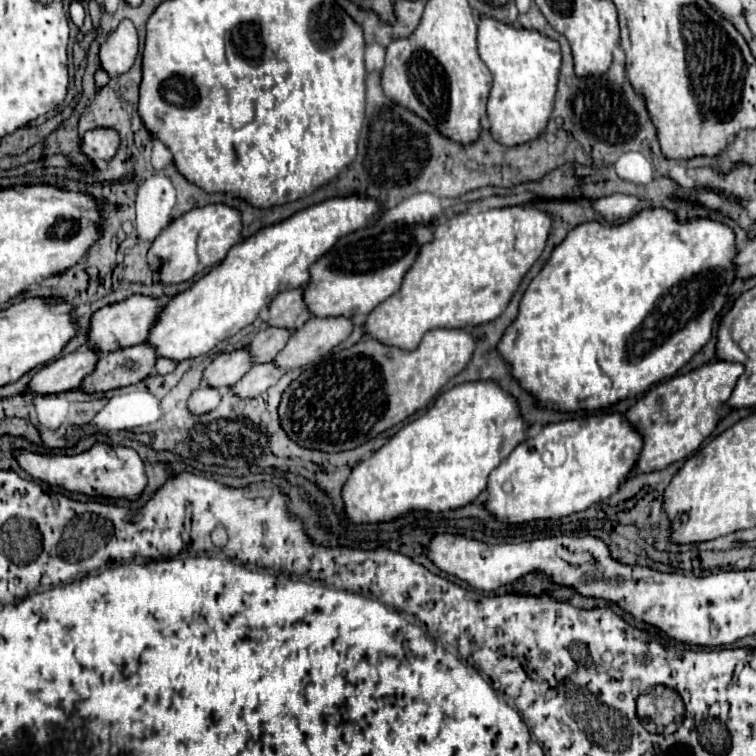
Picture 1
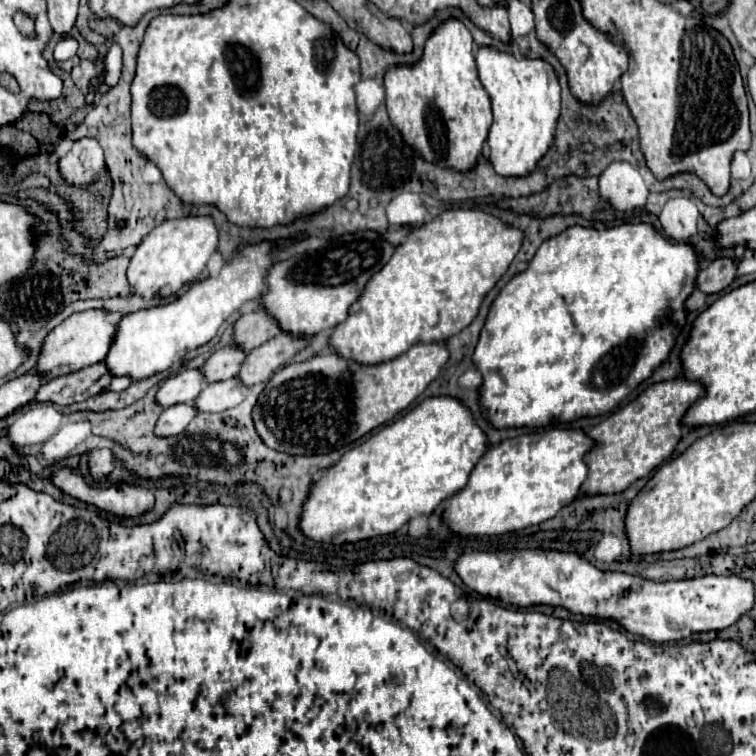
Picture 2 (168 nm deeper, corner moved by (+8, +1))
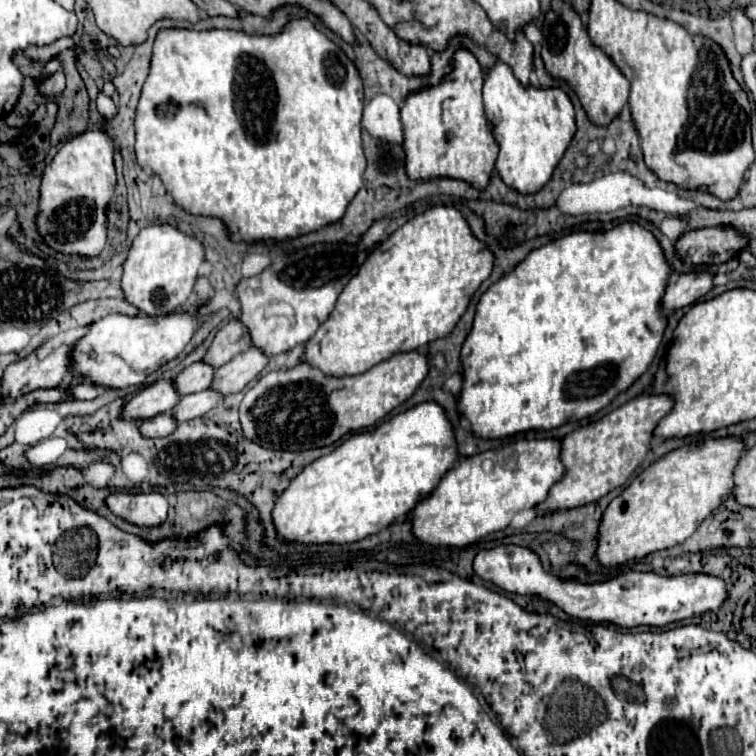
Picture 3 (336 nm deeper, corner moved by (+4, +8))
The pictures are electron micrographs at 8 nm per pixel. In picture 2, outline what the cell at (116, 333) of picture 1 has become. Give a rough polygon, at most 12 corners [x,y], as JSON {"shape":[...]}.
{"shape":[[74,313],[48,333],[34,371],[60,377],[104,361],[116,325]]}

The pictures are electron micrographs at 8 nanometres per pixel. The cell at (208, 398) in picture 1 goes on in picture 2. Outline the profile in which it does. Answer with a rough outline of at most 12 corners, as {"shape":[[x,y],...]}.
{"shape":[[194,405],[164,409],[154,427],[156,437],[174,437],[196,415]]}

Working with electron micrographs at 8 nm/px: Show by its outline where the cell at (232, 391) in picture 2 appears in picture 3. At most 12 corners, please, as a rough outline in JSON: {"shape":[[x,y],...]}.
{"shape":[[214,388],[182,396],[174,408],[178,422],[210,412],[224,394]]}

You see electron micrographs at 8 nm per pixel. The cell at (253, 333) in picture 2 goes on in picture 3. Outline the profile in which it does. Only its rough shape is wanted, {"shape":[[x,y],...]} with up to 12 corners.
{"shape":[[238,318],[218,330],[204,360],[218,368],[252,346]]}

